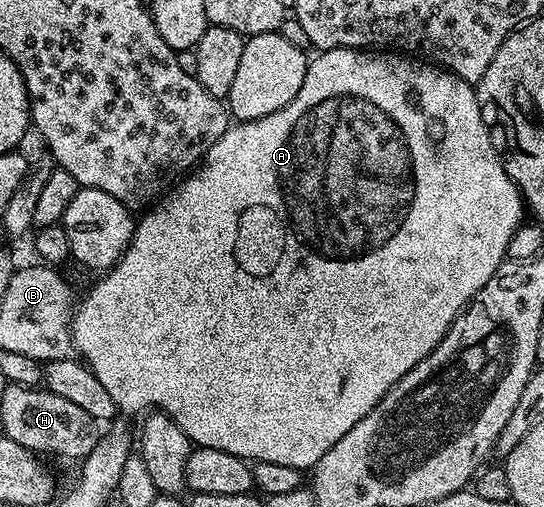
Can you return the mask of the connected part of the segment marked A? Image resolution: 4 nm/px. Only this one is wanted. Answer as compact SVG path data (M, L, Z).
M345 46L339 50L323 50L317 55L319 58L311 57L306 67L304 84L300 84L300 92L284 108L272 112L268 116L260 116L256 120L247 122L235 121L226 127L224 136L208 148L206 157L202 159L200 168L187 173L163 197L155 201L137 219L134 228L134 239L128 244L124 256L113 266L112 269L105 271L95 281L94 285L85 291L82 303L77 303L73 311L72 336L73 349L80 355L81 361L89 366L90 371L108 388L108 396L112 396L114 405L119 402L138 409L139 412L147 408L166 414L173 420L181 430L185 430L191 443L195 447L207 446L208 448L222 449L224 452L231 453L232 456L249 460L251 463L271 462L272 464L290 465L300 471L306 472L319 465L322 458L344 436L344 432L351 430L380 400L392 389L392 387L408 373L413 366L420 364L444 340L448 328L456 321L458 315L473 302L474 297L492 280L496 268L500 268L502 262L507 261L506 249L512 240L512 236L518 231L519 226L523 225L522 210L524 214L524 203L522 194L518 186L508 176L506 163L500 157L500 150L494 147L494 142L490 139L490 130L486 127L486 122L482 119L484 114L483 107L478 105L478 95L475 87L462 78L458 78L451 70L447 70L437 64L431 64L426 60L415 60L410 56L403 56L398 52L375 52L370 48L351 48Z

